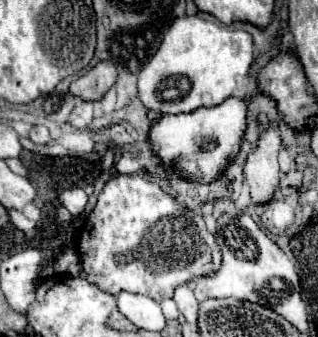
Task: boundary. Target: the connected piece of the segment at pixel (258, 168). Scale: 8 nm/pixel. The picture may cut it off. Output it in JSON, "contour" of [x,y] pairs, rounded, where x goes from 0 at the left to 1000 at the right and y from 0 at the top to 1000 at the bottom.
{"contour":[[[855,365],[849,383],[818,407],[811,436],[786,454],[767,490],[767,525],[786,555],[792,602],[843,602],[874,561],[874,448],[881,395],[874,371]]]}

